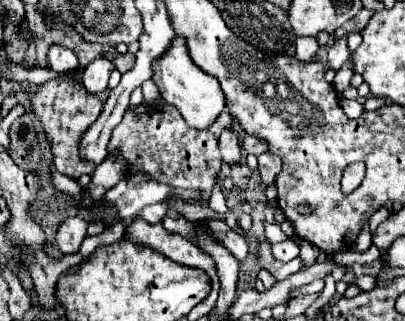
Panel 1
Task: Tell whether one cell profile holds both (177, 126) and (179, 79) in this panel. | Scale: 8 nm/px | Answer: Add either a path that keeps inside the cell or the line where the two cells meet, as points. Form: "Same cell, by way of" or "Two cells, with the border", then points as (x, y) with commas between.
Two cells, with the border (161, 98), (163, 98), (166, 104), (176, 107), (181, 112), (182, 118), (185, 118), (185, 121), (192, 128), (205, 130)

